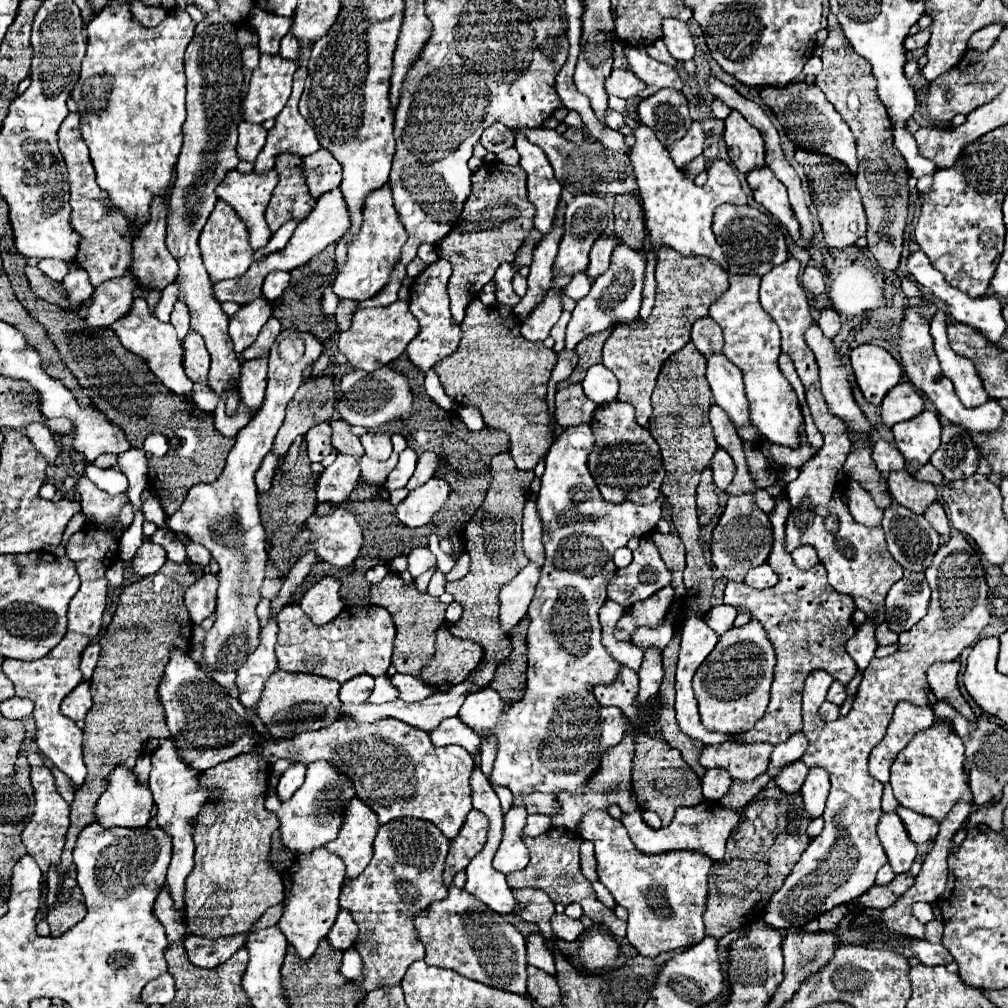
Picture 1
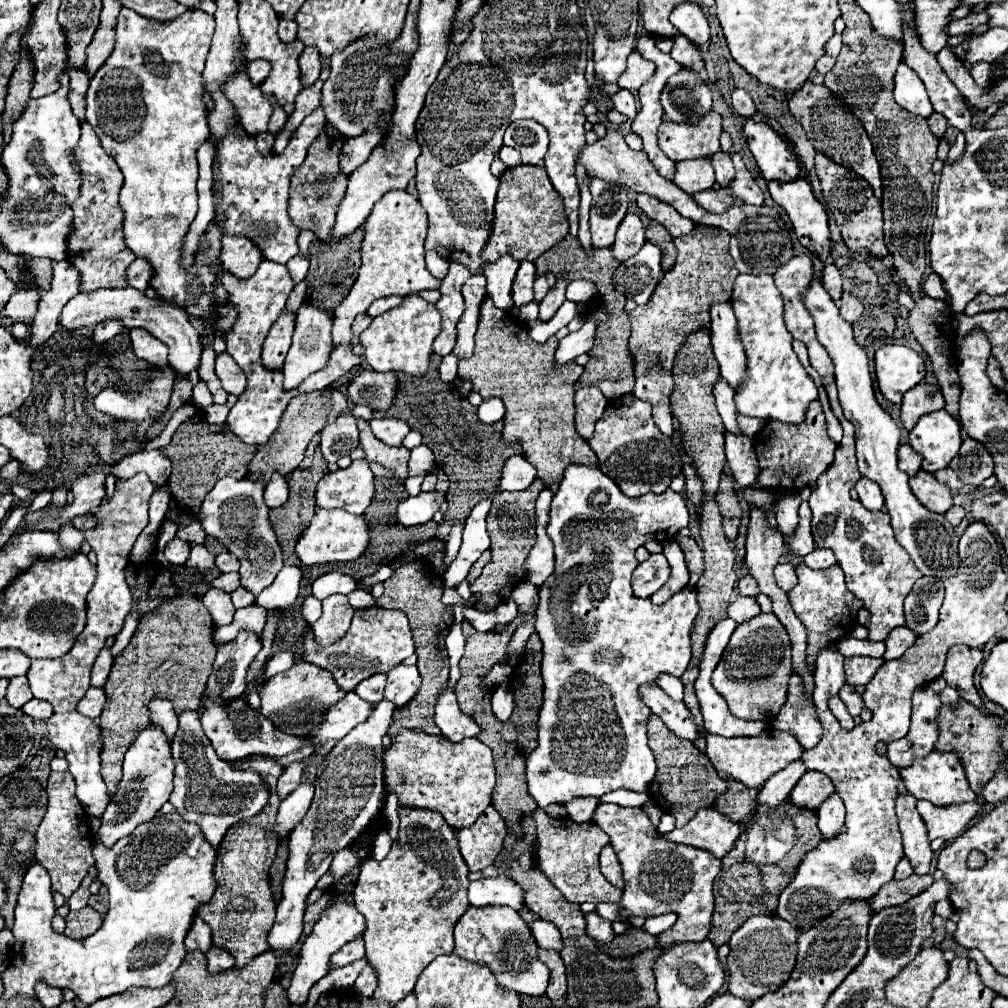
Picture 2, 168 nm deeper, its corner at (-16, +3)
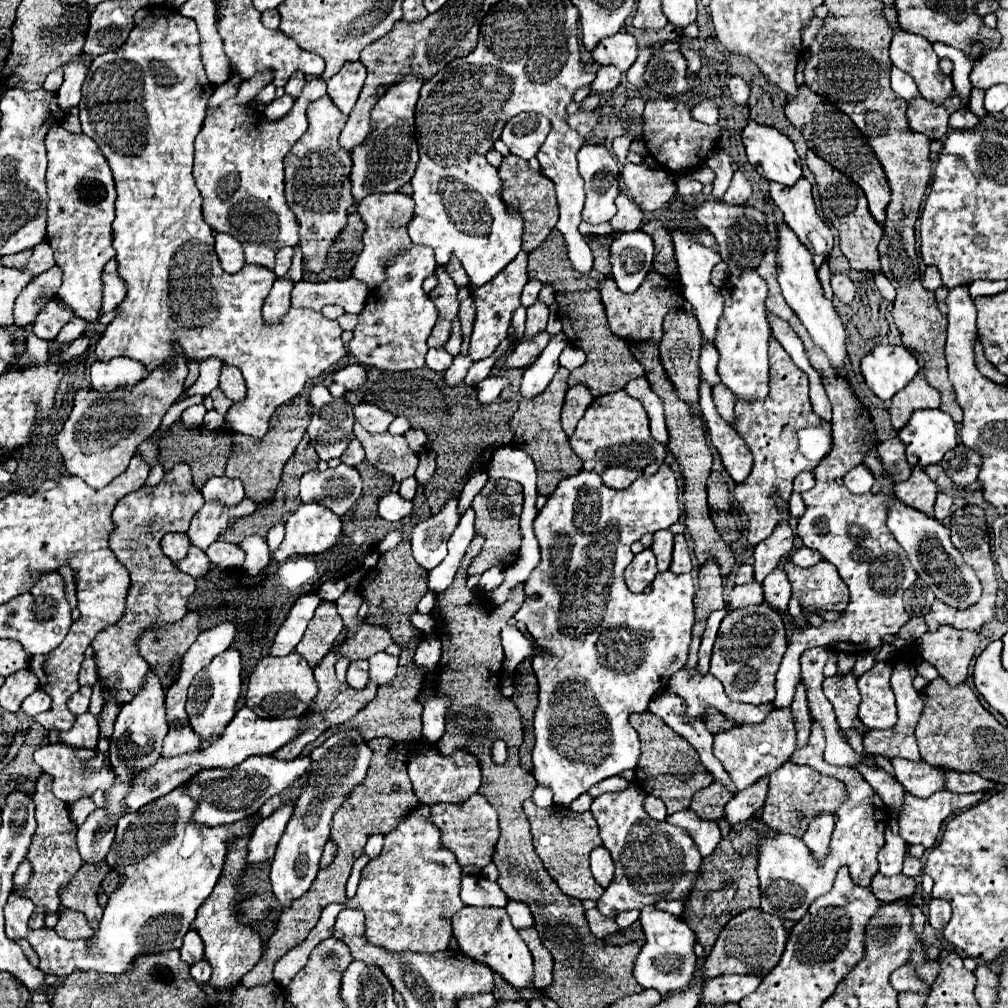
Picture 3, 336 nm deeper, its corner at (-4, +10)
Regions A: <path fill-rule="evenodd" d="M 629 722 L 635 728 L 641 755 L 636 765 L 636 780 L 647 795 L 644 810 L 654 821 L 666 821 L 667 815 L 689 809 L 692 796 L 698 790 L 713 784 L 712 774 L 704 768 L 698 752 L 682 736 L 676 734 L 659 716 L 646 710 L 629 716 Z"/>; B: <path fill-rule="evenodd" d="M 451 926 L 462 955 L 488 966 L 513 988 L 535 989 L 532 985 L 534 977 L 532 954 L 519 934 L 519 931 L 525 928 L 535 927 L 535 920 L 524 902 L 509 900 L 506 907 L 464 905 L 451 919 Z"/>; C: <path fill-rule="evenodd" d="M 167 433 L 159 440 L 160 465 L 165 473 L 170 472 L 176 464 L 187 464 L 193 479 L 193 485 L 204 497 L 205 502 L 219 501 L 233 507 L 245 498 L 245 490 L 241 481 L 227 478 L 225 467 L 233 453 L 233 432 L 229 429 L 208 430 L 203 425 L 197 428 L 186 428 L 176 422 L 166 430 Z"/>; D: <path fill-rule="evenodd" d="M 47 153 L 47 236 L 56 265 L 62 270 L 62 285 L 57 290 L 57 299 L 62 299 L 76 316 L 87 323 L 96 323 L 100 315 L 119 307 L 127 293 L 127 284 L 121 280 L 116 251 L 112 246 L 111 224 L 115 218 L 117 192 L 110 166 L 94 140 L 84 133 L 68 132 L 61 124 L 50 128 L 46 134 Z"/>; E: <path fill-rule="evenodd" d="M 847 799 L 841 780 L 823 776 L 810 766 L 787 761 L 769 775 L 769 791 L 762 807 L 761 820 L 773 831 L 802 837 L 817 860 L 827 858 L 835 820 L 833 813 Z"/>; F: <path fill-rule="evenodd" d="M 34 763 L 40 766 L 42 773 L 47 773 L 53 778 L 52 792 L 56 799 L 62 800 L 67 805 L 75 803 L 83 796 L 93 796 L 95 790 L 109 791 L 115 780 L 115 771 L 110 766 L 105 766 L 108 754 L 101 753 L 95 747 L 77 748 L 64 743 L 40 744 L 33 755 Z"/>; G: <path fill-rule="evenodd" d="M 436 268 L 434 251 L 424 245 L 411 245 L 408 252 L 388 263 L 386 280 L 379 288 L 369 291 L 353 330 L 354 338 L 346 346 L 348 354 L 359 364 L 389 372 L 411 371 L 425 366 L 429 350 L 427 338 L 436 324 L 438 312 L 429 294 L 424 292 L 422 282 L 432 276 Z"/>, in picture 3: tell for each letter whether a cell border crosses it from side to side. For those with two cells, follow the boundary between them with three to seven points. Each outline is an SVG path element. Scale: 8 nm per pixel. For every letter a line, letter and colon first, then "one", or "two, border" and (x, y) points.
A: two, border (647, 795), (657, 797), (666, 808), (667, 814)
B: two, border (505, 907), (511, 924), (518, 931)
C: two, border (225, 475), (213, 476), (200, 490)
D: two, border (114, 258), (105, 264), (100, 274), (101, 313)
E: two, border (832, 814), (821, 811), (807, 825), (802, 836)
F: one
G: one

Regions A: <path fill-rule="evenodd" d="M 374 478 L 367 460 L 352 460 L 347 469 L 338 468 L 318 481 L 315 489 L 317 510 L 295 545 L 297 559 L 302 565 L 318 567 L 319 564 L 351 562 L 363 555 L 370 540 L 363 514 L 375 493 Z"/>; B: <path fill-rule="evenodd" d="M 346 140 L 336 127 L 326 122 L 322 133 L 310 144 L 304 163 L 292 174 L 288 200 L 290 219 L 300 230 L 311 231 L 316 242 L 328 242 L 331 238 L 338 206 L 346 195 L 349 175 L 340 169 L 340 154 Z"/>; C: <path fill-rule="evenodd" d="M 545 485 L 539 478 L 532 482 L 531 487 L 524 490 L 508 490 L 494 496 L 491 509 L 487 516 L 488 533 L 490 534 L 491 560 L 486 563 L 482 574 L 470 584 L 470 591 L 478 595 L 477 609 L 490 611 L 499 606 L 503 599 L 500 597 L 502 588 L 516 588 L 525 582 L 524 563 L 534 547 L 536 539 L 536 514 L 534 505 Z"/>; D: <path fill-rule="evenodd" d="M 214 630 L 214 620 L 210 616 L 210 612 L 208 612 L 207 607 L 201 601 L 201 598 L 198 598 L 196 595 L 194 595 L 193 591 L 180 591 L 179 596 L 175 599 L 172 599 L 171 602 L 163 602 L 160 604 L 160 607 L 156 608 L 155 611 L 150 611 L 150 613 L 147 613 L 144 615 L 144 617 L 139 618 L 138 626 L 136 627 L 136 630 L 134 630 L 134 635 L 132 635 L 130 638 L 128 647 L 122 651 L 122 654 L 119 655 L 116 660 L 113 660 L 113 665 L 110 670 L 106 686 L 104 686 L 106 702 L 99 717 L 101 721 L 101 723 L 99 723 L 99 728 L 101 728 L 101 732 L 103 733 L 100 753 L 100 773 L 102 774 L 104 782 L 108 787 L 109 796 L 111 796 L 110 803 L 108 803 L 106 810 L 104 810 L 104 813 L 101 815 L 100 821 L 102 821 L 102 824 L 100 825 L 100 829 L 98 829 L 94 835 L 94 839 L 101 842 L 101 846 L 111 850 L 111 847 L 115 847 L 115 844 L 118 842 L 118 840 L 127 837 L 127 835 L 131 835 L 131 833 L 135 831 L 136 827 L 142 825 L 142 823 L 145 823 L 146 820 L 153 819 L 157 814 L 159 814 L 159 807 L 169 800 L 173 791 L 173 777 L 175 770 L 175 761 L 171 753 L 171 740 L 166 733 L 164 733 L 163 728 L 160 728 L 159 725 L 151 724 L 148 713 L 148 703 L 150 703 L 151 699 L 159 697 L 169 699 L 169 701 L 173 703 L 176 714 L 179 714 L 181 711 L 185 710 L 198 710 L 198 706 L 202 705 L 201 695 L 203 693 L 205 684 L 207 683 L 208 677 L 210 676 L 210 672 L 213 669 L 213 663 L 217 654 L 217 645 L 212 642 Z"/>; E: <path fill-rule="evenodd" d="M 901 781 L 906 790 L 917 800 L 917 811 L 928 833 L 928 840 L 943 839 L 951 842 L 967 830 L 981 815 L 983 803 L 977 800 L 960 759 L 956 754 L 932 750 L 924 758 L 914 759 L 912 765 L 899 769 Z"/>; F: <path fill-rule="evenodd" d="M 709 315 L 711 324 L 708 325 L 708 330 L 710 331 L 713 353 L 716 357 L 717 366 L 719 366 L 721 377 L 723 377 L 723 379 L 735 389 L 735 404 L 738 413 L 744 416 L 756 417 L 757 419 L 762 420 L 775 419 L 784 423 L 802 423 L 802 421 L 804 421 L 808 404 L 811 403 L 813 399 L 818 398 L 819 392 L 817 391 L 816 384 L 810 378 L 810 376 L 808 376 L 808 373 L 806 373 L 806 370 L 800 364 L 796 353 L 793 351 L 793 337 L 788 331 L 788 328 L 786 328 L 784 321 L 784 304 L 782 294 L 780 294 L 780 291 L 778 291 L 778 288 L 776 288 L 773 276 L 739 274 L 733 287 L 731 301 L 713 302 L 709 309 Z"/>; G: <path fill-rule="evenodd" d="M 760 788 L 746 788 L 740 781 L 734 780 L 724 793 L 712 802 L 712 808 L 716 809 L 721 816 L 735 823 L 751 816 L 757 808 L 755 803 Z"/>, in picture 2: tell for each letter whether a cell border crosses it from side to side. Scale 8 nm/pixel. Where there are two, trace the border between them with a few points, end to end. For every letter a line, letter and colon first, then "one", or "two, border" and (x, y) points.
A: two, border (317, 508), (344, 508), (349, 512), (362, 516)
B: one
C: one
D: two, border (150, 724), (143, 726), (129, 742), (129, 747), (122, 757), (122, 775), (112, 796)
E: two, border (917, 800), (925, 799), (938, 805), (976, 800)
F: two, border (731, 301), (732, 310), (736, 317), (739, 338), (746, 358), (743, 376), (735, 390)
G: one

